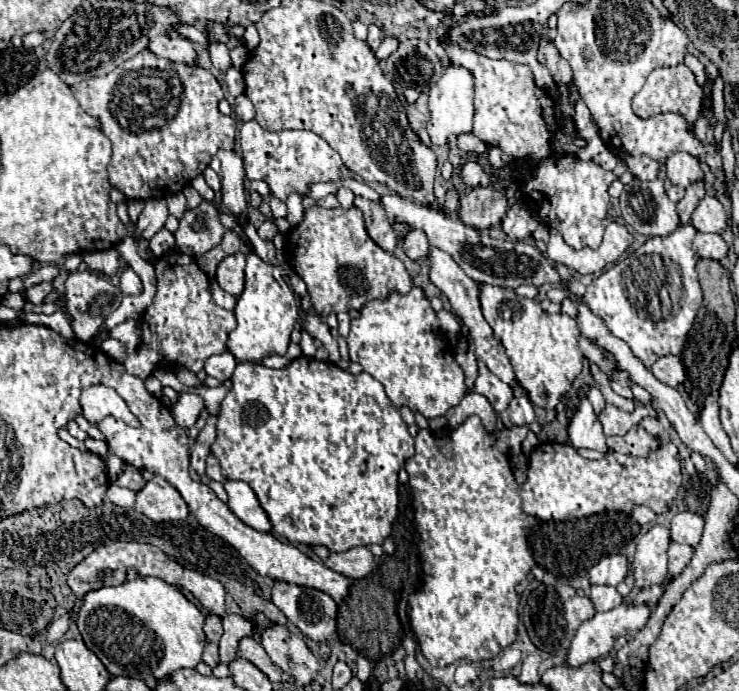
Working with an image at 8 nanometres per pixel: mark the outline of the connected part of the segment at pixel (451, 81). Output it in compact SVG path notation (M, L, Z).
M448 65L442 73L442 77L438 79L438 83L434 85L434 89L430 89L430 123L428 123L428 133L432 137L432 143L442 145L448 141L448 137L458 137L462 133L472 131L472 115L474 115L474 107L472 107L472 99L474 99L474 77L468 69L460 67L460 65Z

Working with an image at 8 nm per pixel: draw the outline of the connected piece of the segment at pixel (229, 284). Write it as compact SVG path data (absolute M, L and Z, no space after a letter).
M242 252L226 255L216 267L216 281L218 285L228 291L230 295L238 297L244 287L244 269L246 255Z

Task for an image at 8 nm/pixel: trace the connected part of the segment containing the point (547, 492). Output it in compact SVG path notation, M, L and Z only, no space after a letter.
M540 443L530 455L528 481L520 489L522 511L542 521L570 521L570 519L588 517L588 515L602 513L602 511L632 513L634 507L644 505L652 509L656 515L662 515L670 511L670 505L678 493L680 483L682 483L680 455L674 443L662 443L656 451L650 451L648 457L630 457L622 453L612 453L598 461L580 457L578 451L570 443Z

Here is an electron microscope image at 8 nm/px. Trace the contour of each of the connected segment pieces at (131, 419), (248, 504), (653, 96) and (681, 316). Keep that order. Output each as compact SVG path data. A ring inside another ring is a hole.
M95 385L82 391L82 409L84 417L90 423L104 419L106 415L121 417L131 427L140 425L138 419L130 412L125 401L112 389L105 385Z
M226 481L224 489L228 493L228 507L232 509L232 513L244 521L246 525L254 527L256 531L268 533L272 531L270 519L266 515L266 511L262 509L256 493L252 491L252 487L244 481Z
M686 65L654 69L648 75L644 87L636 93L636 97L632 101L632 107L634 107L634 113L642 115L642 117L650 117L650 115L674 111L674 113L684 115L686 121L690 125L694 125L696 119L700 117L700 111L702 111L702 87L698 87L692 71Z
M688 223L666 237L650 237L624 261L602 273L588 285L588 307L610 327L612 335L626 341L634 355L652 367L662 355L680 355L686 335L702 305L692 249L696 229Z

